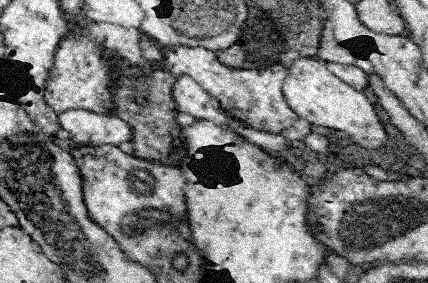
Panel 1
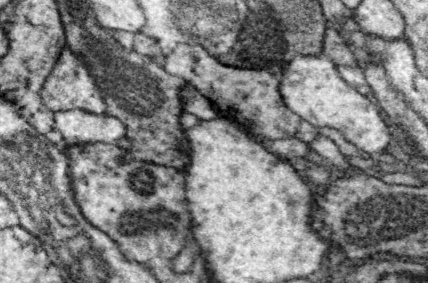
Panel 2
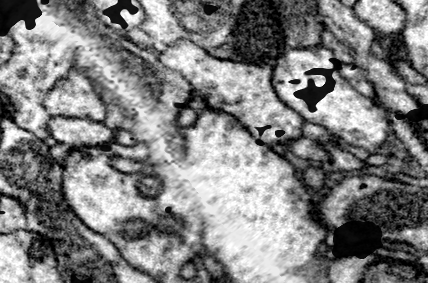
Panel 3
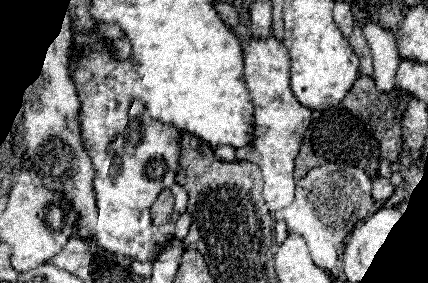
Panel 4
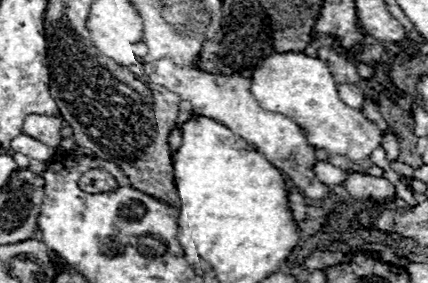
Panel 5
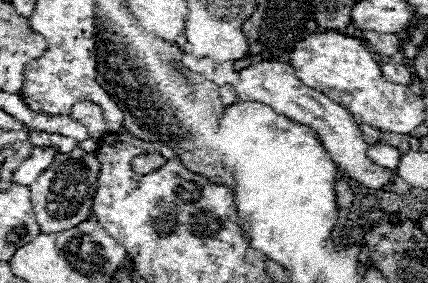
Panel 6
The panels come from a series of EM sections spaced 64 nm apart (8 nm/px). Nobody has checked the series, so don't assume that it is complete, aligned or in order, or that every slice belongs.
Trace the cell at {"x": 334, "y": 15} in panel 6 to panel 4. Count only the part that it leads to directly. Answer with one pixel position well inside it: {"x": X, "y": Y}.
{"x": 376, "y": 109}

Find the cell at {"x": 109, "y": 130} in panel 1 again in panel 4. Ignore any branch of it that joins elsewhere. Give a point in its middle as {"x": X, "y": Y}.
{"x": 164, "y": 266}

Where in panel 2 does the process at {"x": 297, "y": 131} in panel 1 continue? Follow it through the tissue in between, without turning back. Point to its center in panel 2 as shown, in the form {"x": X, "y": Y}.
{"x": 306, "y": 133}

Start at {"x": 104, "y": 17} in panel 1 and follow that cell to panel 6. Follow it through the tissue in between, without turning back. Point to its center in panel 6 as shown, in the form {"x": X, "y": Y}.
{"x": 162, "y": 4}

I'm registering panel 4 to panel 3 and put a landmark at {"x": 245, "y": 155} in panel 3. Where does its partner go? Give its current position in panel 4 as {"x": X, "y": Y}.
{"x": 225, "y": 88}

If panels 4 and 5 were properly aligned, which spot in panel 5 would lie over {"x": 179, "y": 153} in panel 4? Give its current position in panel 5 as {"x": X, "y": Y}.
{"x": 155, "y": 193}

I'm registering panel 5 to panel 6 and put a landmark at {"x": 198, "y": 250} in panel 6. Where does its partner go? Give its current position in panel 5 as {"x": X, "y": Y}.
{"x": 142, "y": 272}

